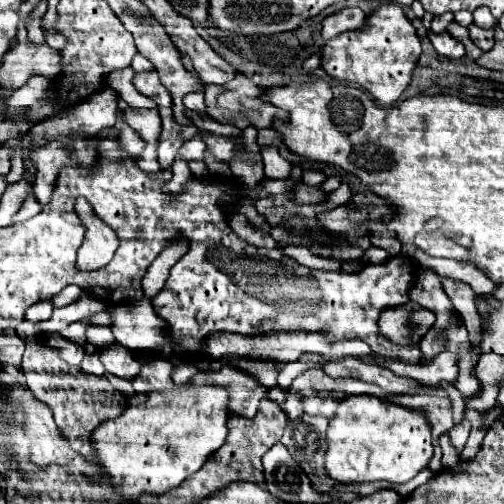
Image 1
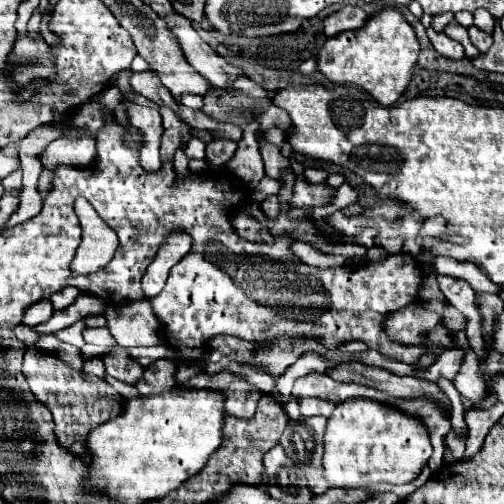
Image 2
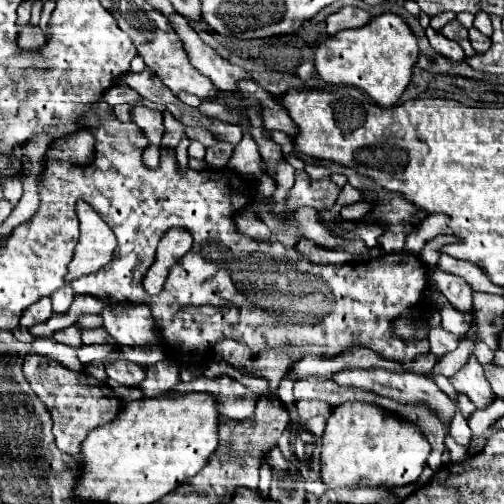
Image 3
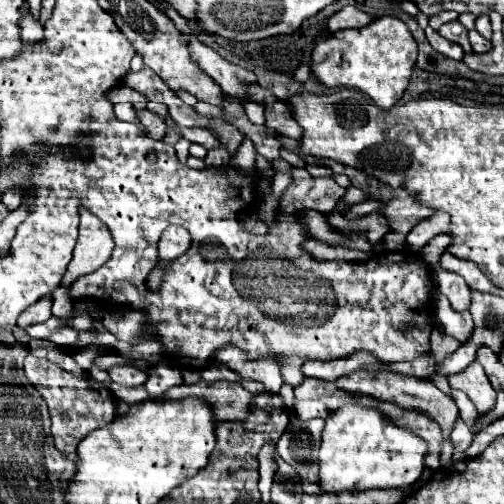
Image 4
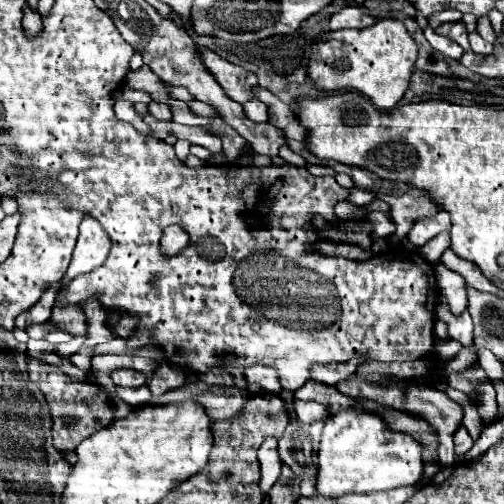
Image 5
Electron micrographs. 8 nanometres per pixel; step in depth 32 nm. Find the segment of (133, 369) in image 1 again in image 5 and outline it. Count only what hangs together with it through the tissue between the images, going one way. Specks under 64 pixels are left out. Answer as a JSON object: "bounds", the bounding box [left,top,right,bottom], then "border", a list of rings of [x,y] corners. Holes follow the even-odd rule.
{"bounds":[112,370,146,388],"border":[[[116,370],[112,372],[112,380],[116,386],[124,386],[124,388],[140,388],[146,384],[146,376],[134,370]]]}

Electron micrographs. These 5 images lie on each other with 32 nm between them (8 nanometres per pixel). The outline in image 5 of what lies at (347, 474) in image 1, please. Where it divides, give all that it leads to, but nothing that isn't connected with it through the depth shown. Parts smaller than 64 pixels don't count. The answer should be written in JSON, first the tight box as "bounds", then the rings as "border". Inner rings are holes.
{"bounds":[316,408,422,500],"border":[[[354,408],[342,410],[330,416],[322,430],[322,442],[318,452],[318,476],[316,476],[316,494],[322,498],[338,500],[346,494],[370,494],[382,492],[400,486],[414,486],[422,478],[422,446],[404,432],[392,432],[384,420],[372,416],[372,412],[356,412]]]}

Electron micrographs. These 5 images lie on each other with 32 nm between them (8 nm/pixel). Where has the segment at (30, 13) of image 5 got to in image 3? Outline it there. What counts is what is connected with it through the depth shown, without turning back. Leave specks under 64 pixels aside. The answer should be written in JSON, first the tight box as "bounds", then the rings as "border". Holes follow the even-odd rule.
{"bounds":[18,22,46,50],"border":[[[26,22],[24,28],[20,30],[18,42],[20,42],[22,50],[36,50],[36,48],[46,44],[46,38],[44,38],[44,32],[38,26],[32,26],[30,22]]]}

